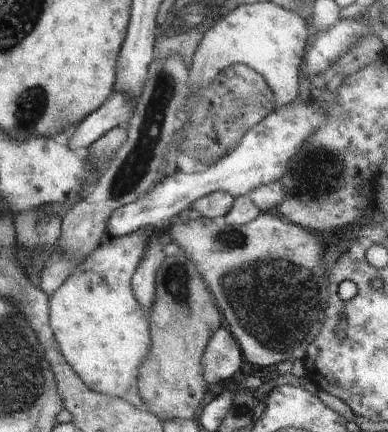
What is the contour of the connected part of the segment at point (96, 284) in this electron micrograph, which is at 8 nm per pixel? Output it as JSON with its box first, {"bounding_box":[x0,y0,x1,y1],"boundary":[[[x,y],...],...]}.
{"bounding_box":[50,228,151,398],"boundary":[[[142,228],[130,235],[103,240],[99,246],[58,287],[50,299],[51,328],[59,343],[63,358],[92,390],[111,398],[122,398],[138,379],[140,366],[147,358],[151,335],[147,315],[132,291],[131,279],[135,275],[147,246],[151,229]]]}

